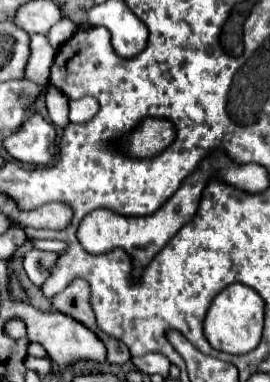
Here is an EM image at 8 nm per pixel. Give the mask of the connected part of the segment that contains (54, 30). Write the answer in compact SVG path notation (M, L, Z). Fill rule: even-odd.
M62 16L60 18L60 22L55 24L49 31L47 38L54 49L60 48L66 40L70 40L72 38L72 34L74 34L74 30L76 30L76 24L68 18L68 16Z

